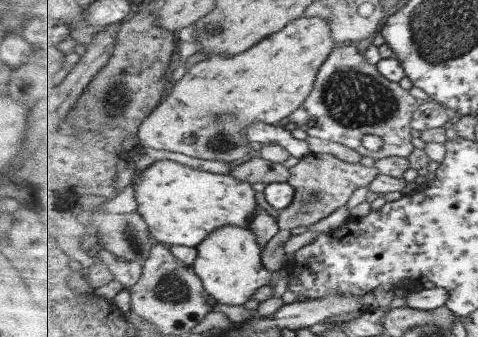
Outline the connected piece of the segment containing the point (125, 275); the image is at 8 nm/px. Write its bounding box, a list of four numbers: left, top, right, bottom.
[91,247,144,288]

